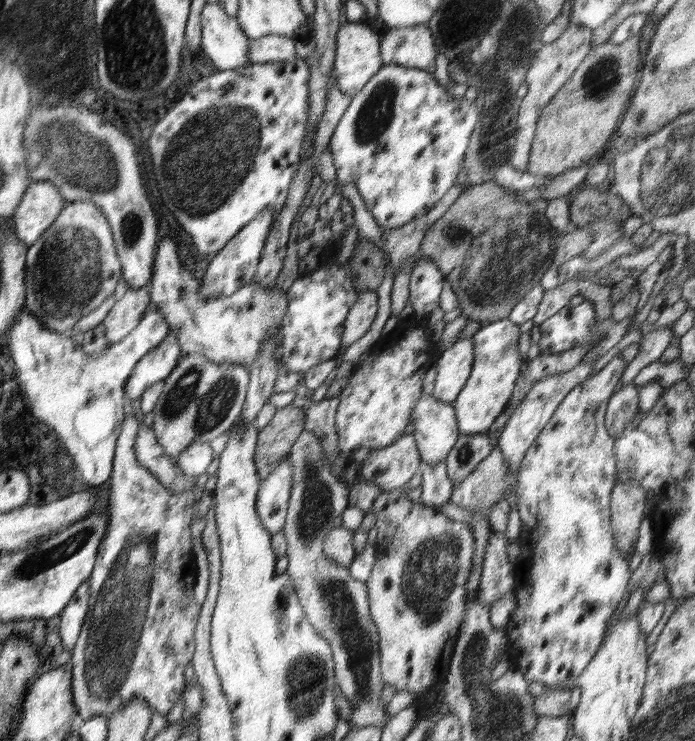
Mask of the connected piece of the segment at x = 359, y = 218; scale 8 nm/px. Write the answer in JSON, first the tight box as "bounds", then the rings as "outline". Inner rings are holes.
{"bounds":[339,181,383,248],"outline":[[[347,181],[339,188],[342,196],[346,196],[353,209],[354,222],[353,225],[358,229],[358,236],[371,240],[378,248],[383,248],[383,238],[381,237],[381,229],[374,220],[374,217],[366,210],[366,203],[360,197],[355,182]]]}

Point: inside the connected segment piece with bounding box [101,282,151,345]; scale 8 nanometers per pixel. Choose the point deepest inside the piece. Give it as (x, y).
(124, 316)

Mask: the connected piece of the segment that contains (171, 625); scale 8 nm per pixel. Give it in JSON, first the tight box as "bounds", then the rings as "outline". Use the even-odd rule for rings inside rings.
{"bounds":[70,413,201,722],"outline":[[[134,413],[134,416],[124,418],[120,435],[118,436],[115,455],[113,458],[112,476],[110,476],[110,496],[109,505],[107,507],[107,514],[109,521],[106,527],[106,532],[98,547],[98,555],[96,555],[96,562],[89,578],[90,596],[88,612],[84,619],[79,637],[74,648],[71,649],[72,657],[70,659],[70,671],[72,675],[73,684],[73,705],[80,714],[80,718],[86,722],[93,716],[107,716],[112,714],[115,710],[123,707],[125,704],[132,702],[136,698],[143,698],[149,704],[149,707],[156,714],[167,716],[170,709],[181,698],[181,693],[185,687],[184,670],[186,666],[193,659],[195,653],[195,628],[197,620],[199,619],[199,612],[201,607],[196,604],[194,599],[194,584],[196,582],[196,559],[193,553],[193,544],[191,540],[191,520],[195,513],[194,504],[196,504],[196,492],[184,491],[180,494],[170,492],[162,483],[158,482],[158,478],[150,473],[148,468],[139,466],[136,463],[136,434],[140,430],[141,424],[138,424],[137,419],[140,416]]]}

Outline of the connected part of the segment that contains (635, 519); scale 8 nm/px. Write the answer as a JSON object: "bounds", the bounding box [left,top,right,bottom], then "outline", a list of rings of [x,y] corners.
{"bounds":[611,481,647,553],"outline":[[[617,481],[611,490],[611,527],[620,553],[633,553],[639,536],[640,522],[645,518],[647,492],[636,481]]]}

